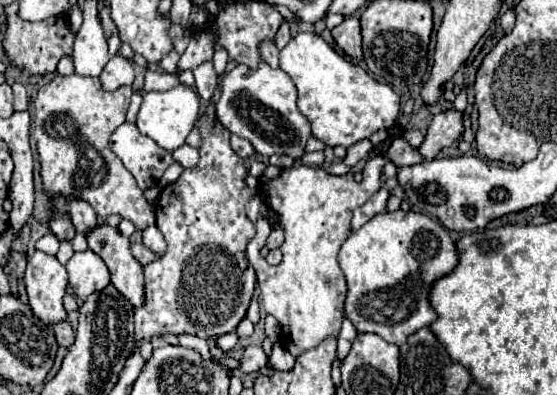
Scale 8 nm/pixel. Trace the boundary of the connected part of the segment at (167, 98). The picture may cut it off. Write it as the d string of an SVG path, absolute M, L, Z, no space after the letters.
M179 83L177 87L173 87L169 91L145 93L143 105L137 115L137 127L143 135L155 139L163 149L175 151L177 147L181 147L185 143L187 135L191 133L191 129L197 123L197 117L199 117L199 95L195 93L193 87Z

